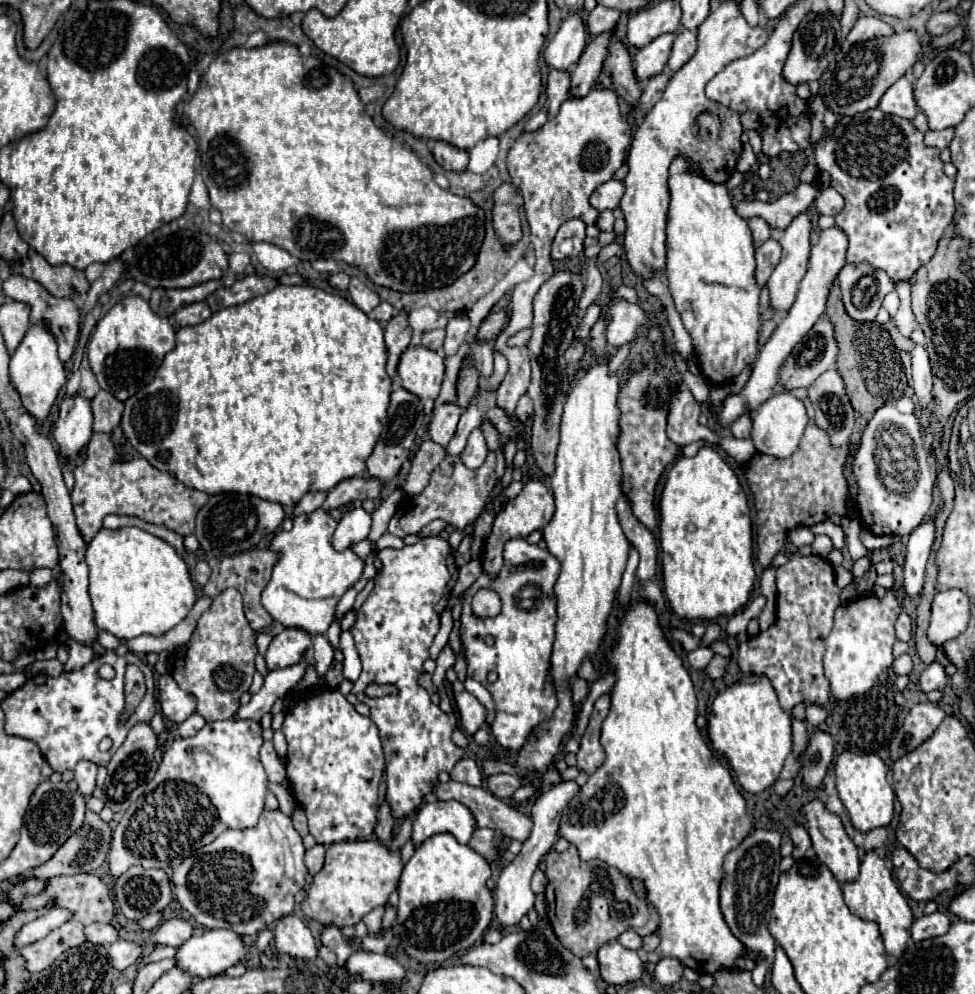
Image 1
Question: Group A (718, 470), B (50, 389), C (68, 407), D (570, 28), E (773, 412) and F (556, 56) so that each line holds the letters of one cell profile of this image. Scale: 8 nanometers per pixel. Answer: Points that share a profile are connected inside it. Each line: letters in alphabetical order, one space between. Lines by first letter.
A
B
C
D F
E

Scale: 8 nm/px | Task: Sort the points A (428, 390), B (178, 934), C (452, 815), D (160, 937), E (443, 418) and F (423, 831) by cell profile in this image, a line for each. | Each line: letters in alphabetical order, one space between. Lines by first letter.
A
B D
C F
E

